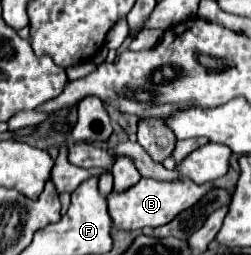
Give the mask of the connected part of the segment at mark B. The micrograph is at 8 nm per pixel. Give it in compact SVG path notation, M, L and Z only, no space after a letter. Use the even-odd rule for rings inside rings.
M142 177L136 187L130 187L122 193L110 191L106 197L108 213L112 217L112 223L116 229L142 229L142 227L160 227L170 223L180 211L192 207L196 201L202 199L204 193L208 193L214 185L196 185L190 179L178 179L178 181L156 181Z

